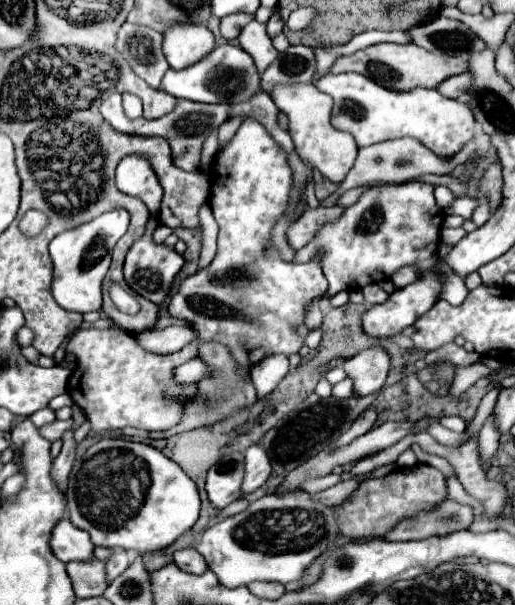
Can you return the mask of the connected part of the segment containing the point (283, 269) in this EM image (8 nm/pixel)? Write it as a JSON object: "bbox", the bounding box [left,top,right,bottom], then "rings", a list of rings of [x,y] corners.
{"bbox":[169,118,327,374],"rings":[[[251,118],[243,120],[233,140],[219,152],[215,174],[211,176],[209,204],[219,224],[217,256],[207,268],[185,278],[179,286],[179,292],[169,302],[169,314],[175,318],[187,318],[197,328],[199,340],[217,340],[229,346],[239,370],[245,374],[255,362],[269,354],[281,352],[289,356],[297,352],[303,346],[303,336],[295,334],[291,324],[303,326],[305,304],[327,292],[327,278],[323,276],[319,256],[307,263],[291,264],[283,262],[269,244],[269,232],[275,224],[275,218],[279,218],[287,208],[289,190],[291,168],[287,164],[285,152],[259,122]]]}

